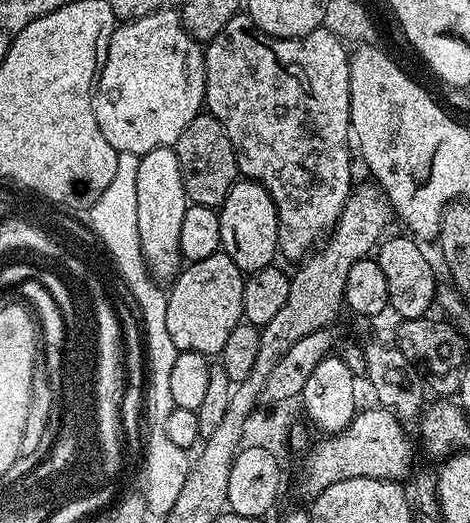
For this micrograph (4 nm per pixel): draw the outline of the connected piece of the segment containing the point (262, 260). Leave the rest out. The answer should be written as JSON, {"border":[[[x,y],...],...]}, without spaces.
{"border":[[[237,179],[226,194],[220,213],[220,247],[241,272],[251,274],[269,267],[277,259],[278,214],[270,194],[257,180]]]}

